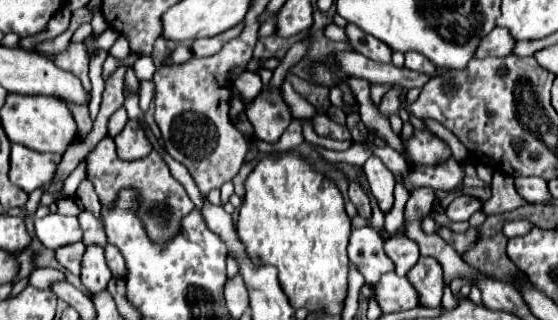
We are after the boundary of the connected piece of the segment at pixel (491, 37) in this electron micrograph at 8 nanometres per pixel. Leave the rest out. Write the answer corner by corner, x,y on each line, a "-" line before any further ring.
493,28
491,34
485,36
485,40
481,40
477,52
475,52
475,58
487,58
487,56
509,56
513,54
513,48
515,48
517,42
511,40
511,34
507,28

